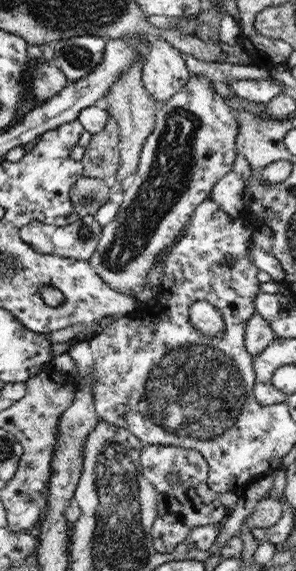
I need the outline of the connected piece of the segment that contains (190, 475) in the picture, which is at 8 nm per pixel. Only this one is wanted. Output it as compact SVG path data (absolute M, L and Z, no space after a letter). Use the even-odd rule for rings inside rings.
M148 444L141 450L142 471L145 477L158 491L158 516L153 526L154 547L163 554L172 552L181 542L190 541L190 536L195 528L205 524L223 523L230 513L230 510L221 505L219 493L211 490L207 484L209 465L203 455L194 448L181 448L180 446L165 446L164 444ZM177 474L181 481L173 487L169 485L167 476Z

